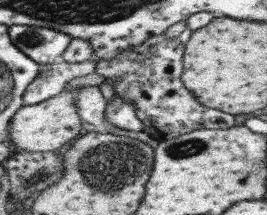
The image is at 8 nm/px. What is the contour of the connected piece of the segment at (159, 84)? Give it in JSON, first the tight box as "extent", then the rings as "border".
{"extent":[62,35,235,142],"border":[[[163,35],[150,37],[145,43],[131,47],[115,56],[105,60],[98,58],[95,51],[91,49],[89,41],[73,39],[63,52],[62,59],[65,62],[82,63],[93,61],[96,64],[96,73],[108,79],[119,78],[114,84],[115,95],[119,95],[133,102],[136,115],[144,124],[141,132],[146,132],[159,142],[162,139],[172,139],[182,134],[189,134],[201,129],[226,129],[235,124],[235,116],[223,114],[217,109],[201,106],[194,94],[187,89],[182,82],[182,58],[185,46],[179,38],[167,39]]]}

